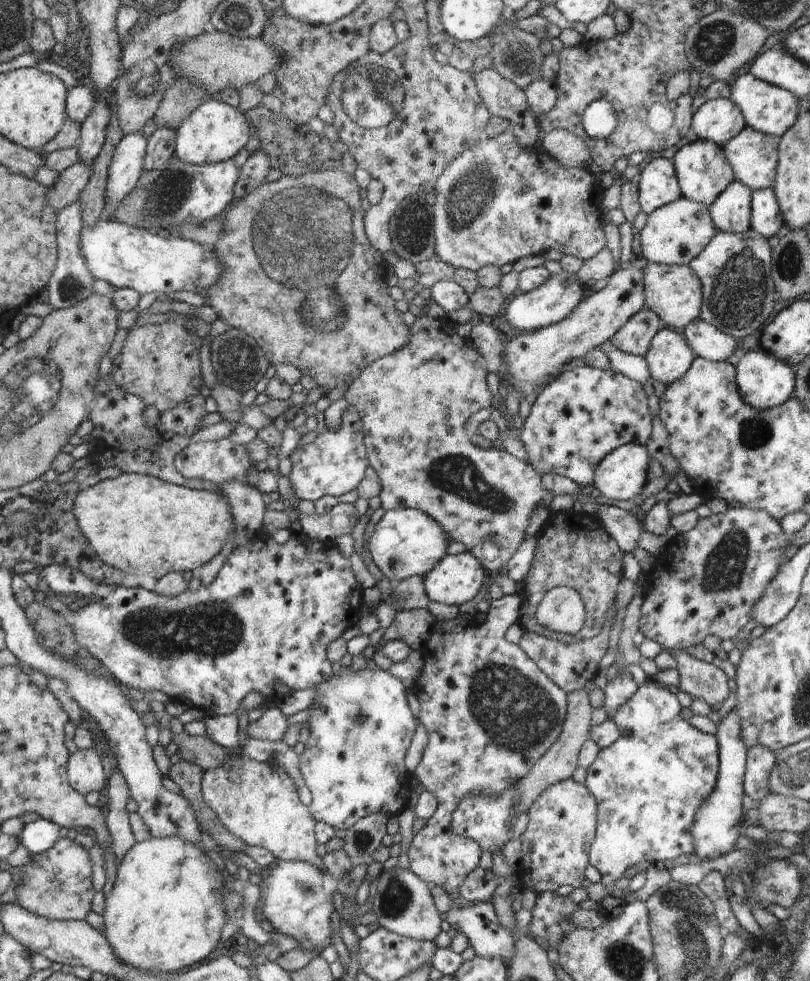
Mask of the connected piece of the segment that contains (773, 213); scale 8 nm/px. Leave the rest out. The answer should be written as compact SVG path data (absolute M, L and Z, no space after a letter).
M758 189L751 194L749 228L769 239L784 224L781 210L772 189Z

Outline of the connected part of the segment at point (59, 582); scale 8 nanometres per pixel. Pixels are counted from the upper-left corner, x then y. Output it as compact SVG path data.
M48 565L38 570L38 574L57 595L76 594L76 596L88 598L102 584L93 581L81 572L63 567L62 565Z

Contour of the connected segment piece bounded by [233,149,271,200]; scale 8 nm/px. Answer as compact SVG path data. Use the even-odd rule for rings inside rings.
M257 150L251 154L247 162L239 170L239 177L234 187L234 196L236 200L240 200L248 193L256 190L268 176L271 164L269 158L262 150Z

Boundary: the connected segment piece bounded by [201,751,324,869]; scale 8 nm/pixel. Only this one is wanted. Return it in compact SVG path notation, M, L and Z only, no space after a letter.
M231 751L231 753L229 761L219 767L203 770L201 778L201 791L204 800L218 815L221 823L234 836L243 840L246 845L266 848L268 852L272 852L276 859L306 861L324 869L323 860L316 854L319 843L315 836L314 825L317 820L311 815L309 808L300 801L297 786L282 763L273 763L273 761L261 763L240 752Z

